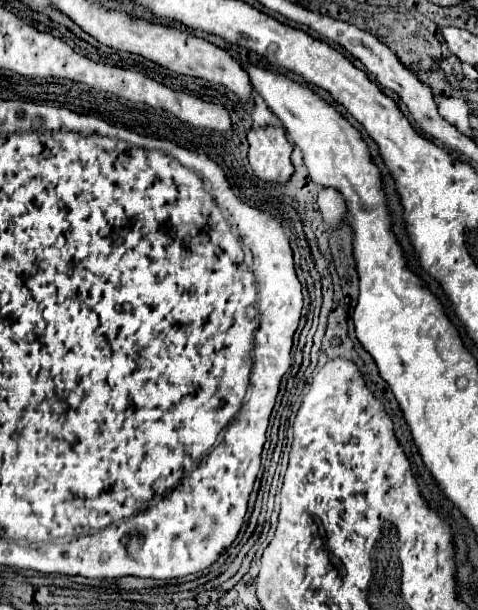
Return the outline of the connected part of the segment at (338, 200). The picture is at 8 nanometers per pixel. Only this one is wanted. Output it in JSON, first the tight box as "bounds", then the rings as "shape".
{"bounds":[318,189,346,229],"shape":[[[320,189],[318,205],[320,205],[320,211],[324,215],[324,223],[328,227],[334,229],[334,227],[342,225],[342,219],[346,219],[346,207],[344,207],[342,195],[338,195],[338,191]]]}

